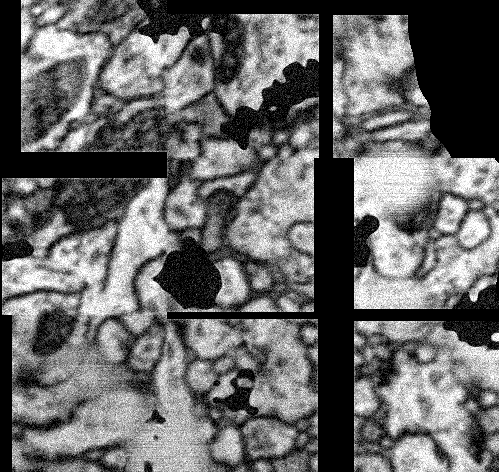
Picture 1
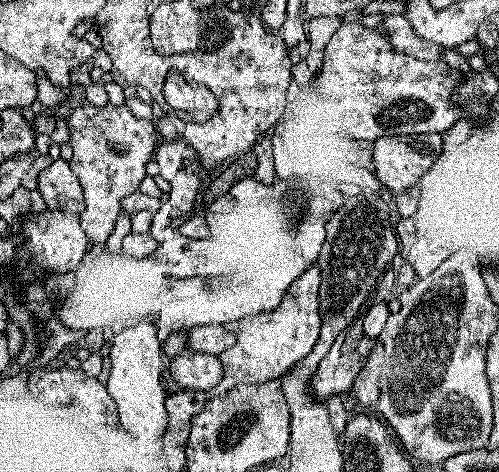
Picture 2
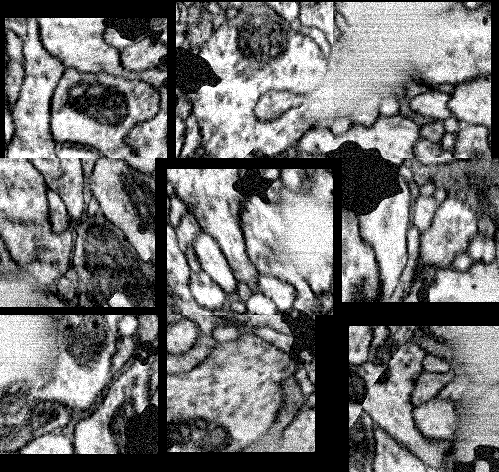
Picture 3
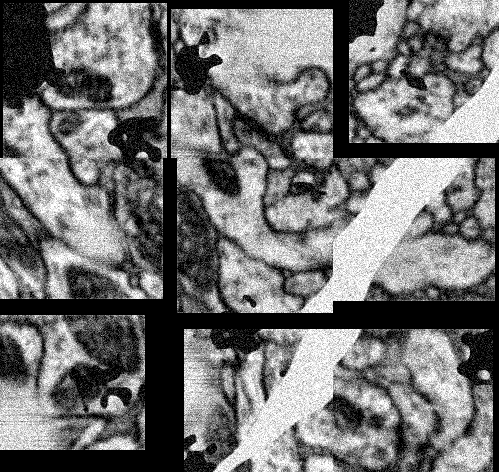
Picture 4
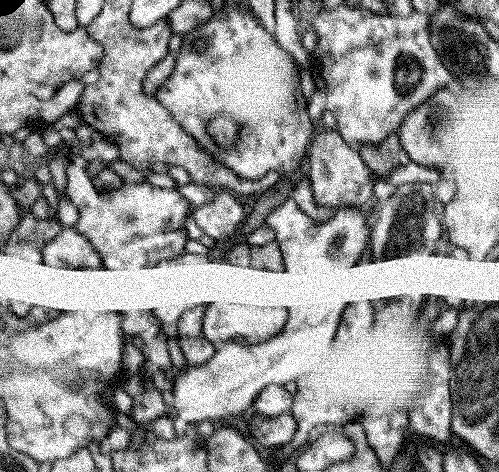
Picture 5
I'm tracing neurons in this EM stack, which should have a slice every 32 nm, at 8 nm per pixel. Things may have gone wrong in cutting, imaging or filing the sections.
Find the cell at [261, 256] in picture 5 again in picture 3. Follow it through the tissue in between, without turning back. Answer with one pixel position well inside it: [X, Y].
[429, 383]

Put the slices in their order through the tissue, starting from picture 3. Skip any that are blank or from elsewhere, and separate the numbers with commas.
3, 1, 4, 2, 5

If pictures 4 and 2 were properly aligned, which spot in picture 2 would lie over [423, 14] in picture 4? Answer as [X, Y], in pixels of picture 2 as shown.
[88, 43]

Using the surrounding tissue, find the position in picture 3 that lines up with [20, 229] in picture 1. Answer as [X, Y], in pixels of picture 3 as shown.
[19, 69]

